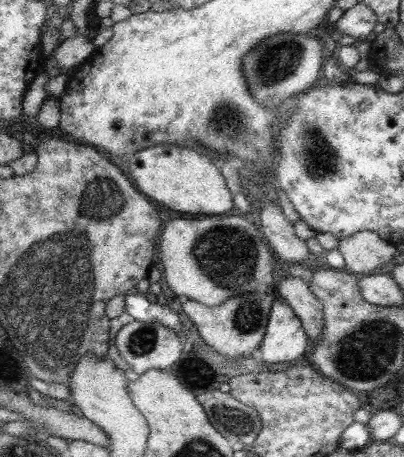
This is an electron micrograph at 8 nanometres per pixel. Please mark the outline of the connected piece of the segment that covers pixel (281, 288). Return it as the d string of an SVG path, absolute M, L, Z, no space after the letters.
M288 276L279 281L272 292L292 307L311 340L316 341L322 336L323 309L318 298L310 291L307 278Z

